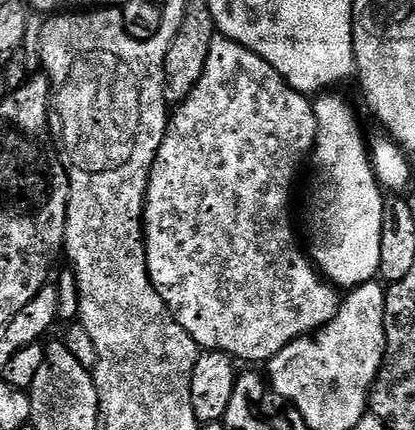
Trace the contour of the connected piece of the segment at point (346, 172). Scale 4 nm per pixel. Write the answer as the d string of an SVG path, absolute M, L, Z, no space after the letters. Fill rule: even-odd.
M326 92L313 99L318 135L312 151L315 170L314 179L310 182L311 202L306 206L306 226L310 229L308 254L318 273L327 282L338 288L353 288L378 278L380 228L386 203L383 187L378 185L378 178L374 175L372 154L368 149L368 142L366 146L365 136L362 135L362 126L358 123L353 108L340 95L334 93L338 92Z

